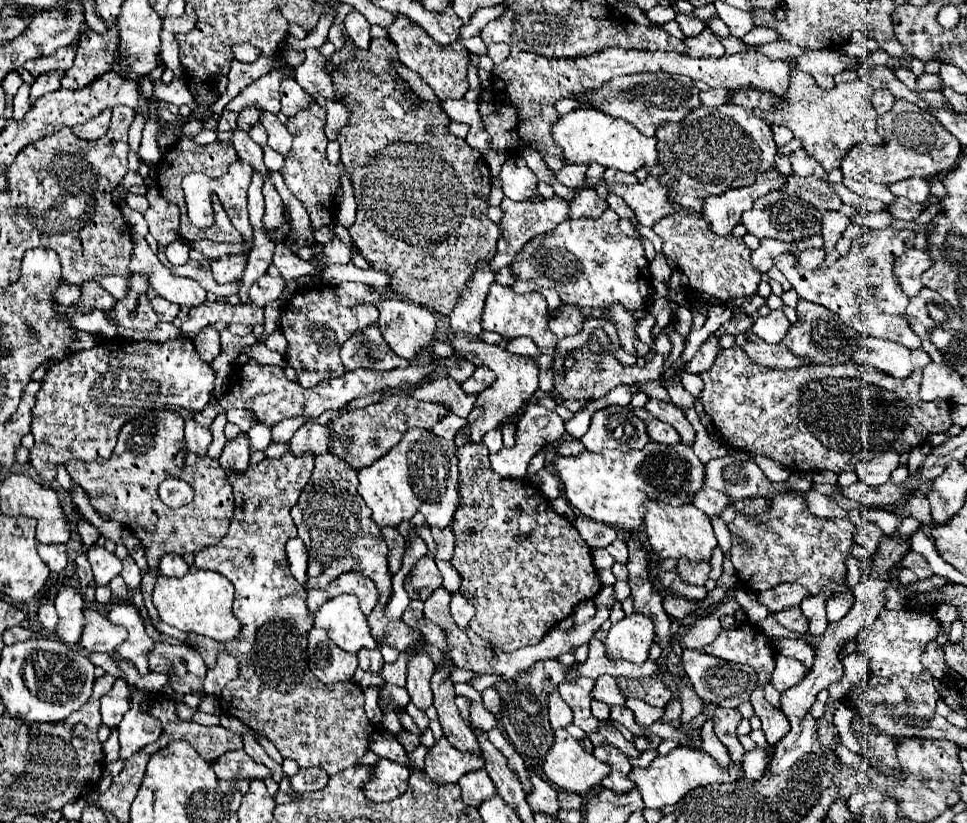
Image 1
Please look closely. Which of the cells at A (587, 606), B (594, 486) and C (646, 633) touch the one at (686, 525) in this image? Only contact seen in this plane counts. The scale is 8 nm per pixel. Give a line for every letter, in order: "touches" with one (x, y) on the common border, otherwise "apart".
A: apart
B: touches (660, 502)
C: apart

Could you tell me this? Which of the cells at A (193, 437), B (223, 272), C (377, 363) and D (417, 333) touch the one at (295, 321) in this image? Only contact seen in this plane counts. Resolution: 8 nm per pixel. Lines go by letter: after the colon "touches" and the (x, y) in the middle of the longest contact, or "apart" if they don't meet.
A: apart
B: apart
C: touches (347, 341)
D: touches (377, 313)

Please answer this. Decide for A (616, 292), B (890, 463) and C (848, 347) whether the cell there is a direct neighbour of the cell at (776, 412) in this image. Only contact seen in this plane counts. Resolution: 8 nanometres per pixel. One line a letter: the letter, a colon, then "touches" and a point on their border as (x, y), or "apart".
A: apart
B: touches (876, 456)
C: touches (832, 364)

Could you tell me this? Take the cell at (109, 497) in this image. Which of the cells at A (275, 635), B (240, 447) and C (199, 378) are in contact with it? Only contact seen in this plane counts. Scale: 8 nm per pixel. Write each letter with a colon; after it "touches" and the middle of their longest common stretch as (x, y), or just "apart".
A: touches (231, 520)
B: touches (222, 469)
C: touches (112, 451)

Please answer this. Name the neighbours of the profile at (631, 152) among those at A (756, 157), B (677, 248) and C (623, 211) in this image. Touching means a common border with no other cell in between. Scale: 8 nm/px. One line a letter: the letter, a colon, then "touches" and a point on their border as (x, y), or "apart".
A: touches (656, 149)
B: apart
C: apart

